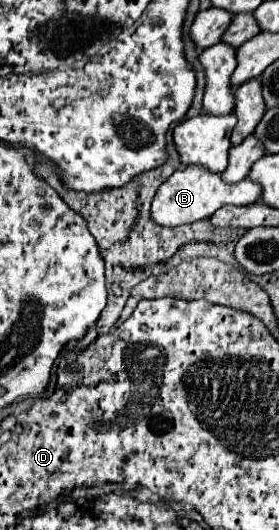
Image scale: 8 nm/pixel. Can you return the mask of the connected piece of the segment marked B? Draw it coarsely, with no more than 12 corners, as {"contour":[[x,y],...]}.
{"contour":[[180,167],[160,185],[152,219],[178,227],[262,195],[252,179],[222,181]]}

